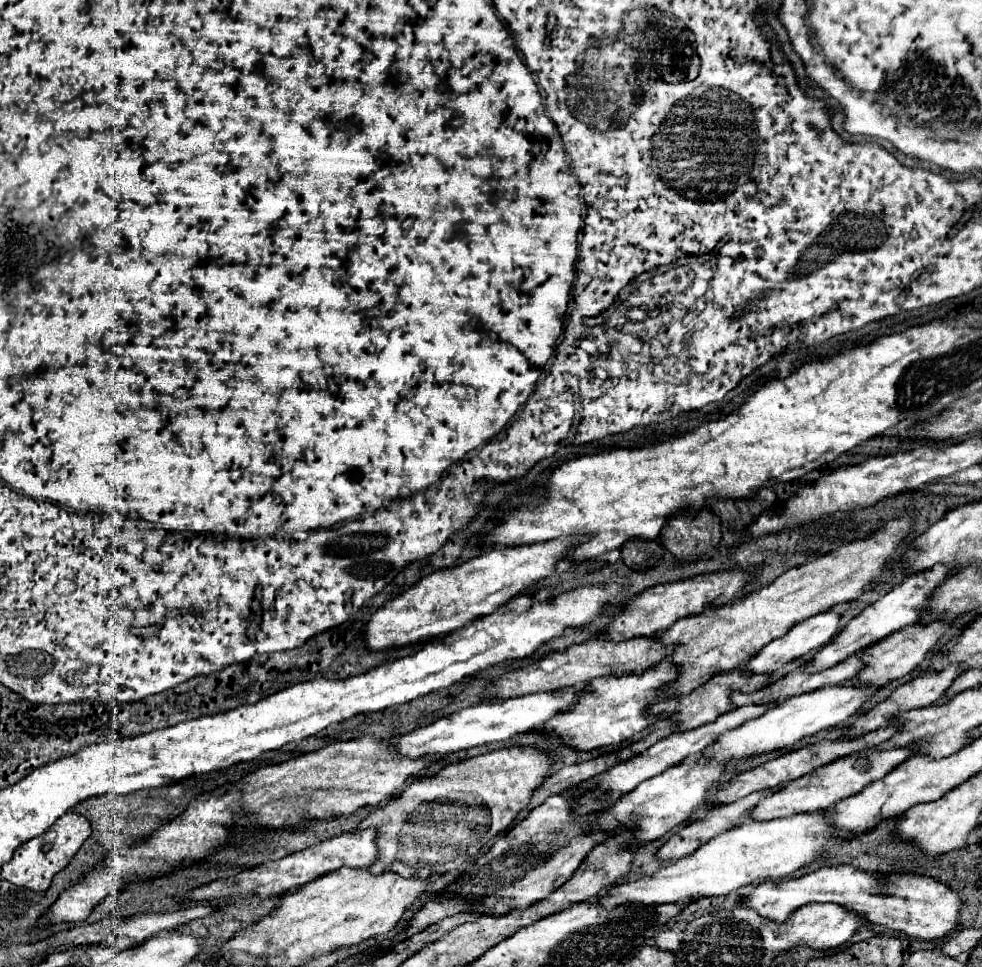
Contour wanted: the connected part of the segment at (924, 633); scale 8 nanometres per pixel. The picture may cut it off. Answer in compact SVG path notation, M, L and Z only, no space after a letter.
M933 621L929 625L907 625L901 631L893 633L891 637L885 637L883 641L863 649L859 653L859 659L863 661L863 669L859 671L859 675L855 679L851 679L853 683L859 685L875 685L875 687L885 687L887 683L891 683L893 679L899 679L907 673L911 673L917 665L923 663L925 655L933 649L933 645L939 641L939 637L947 631L949 623L941 623L941 621Z

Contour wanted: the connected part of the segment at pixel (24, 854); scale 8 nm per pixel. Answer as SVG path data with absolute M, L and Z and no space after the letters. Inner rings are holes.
M67 811L63 817L59 817L53 823L53 827L45 835L33 837L27 843L23 843L21 847L17 847L13 853L13 859L1 867L1 877L17 887L27 887L37 893L47 891L51 885L51 879L69 865L69 861L75 857L75 853L79 851L83 841L91 835L91 827L83 815ZM49 833L55 833L55 837L45 839L45 835L49 835Z

